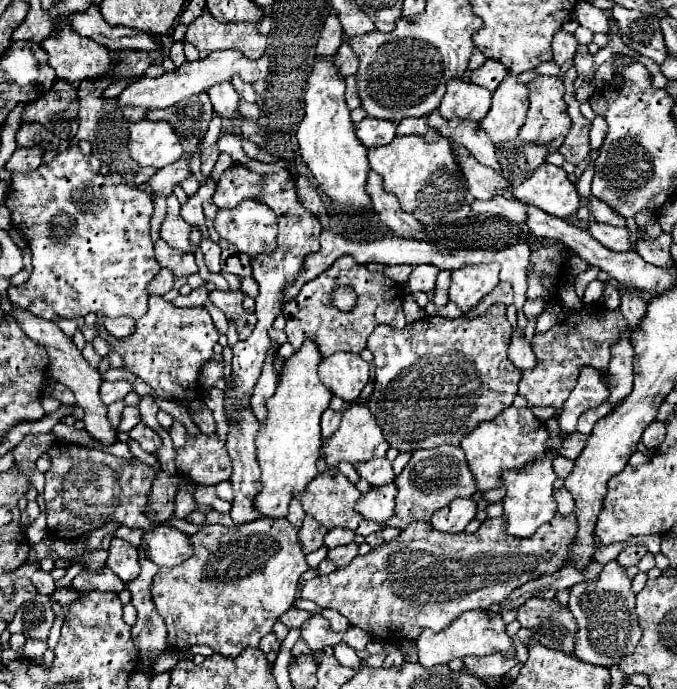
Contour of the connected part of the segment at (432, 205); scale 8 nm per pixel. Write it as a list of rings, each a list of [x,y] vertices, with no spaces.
[[[397,135],[389,145],[369,149],[369,165],[383,177],[385,191],[393,193],[399,199],[401,209],[413,213],[421,223],[453,223],[465,219],[469,215],[469,205],[475,201],[475,197],[467,189],[465,175],[455,161],[453,145],[447,139],[427,143],[425,139],[421,139],[421,135]]]

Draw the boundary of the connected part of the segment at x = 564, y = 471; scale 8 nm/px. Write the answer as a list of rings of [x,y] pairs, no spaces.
[[[557,457],[557,461],[553,461],[553,469],[557,471],[557,477],[561,477],[561,479],[565,479],[573,471],[573,465],[575,465],[575,461],[571,461],[567,457]]]

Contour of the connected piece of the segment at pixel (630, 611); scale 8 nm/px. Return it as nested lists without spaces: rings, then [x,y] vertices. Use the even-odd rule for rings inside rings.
[[[609,561],[603,571],[589,581],[571,587],[569,609],[577,619],[577,659],[593,665],[619,665],[625,655],[631,655],[639,641],[639,619],[635,613],[635,593],[631,591],[631,579],[617,561]]]

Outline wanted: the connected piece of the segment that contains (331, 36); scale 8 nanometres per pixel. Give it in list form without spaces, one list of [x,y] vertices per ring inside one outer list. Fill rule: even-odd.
[[[329,15],[325,21],[325,27],[319,35],[319,43],[317,43],[317,57],[333,57],[337,53],[337,49],[343,43],[343,29],[341,29],[341,21],[337,15]]]

